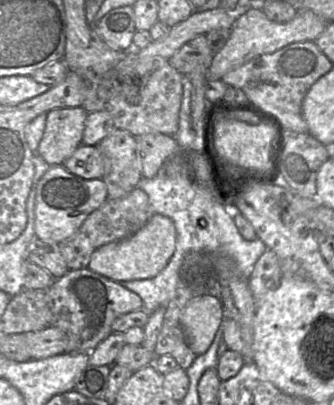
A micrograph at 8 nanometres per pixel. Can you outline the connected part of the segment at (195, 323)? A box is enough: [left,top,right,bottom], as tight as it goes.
[181,295,224,356]

